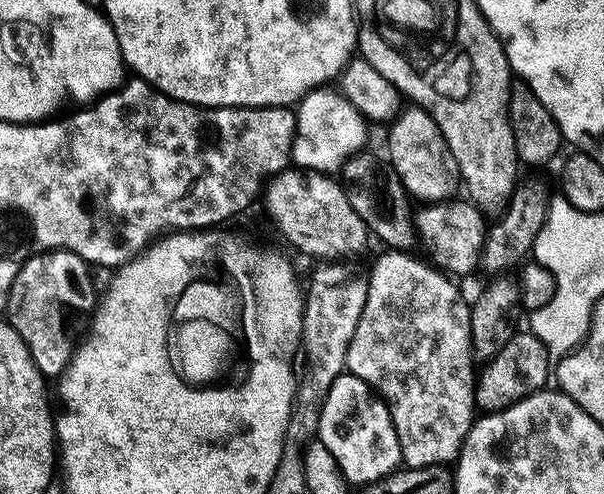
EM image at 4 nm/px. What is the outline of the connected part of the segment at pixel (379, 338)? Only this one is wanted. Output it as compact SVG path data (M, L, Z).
M385 249L382 252L382 255L374 261L373 268L367 271L366 303L363 305L362 315L359 317L358 325L355 326L354 336L351 337L350 345L347 349L345 366L348 374L359 377L368 387L372 387L381 396L381 400L389 407L391 421L395 425L395 433L401 446L401 462L406 468L449 465L460 455L461 443L467 437L469 428L472 427L475 418L475 367L473 371L475 356L473 353L473 342L471 341L470 304L467 299L465 303L460 289L452 283L454 280L448 274L438 270L436 266L430 265L431 267L428 267L427 264L420 263L417 259L412 259L409 253L401 249Z

